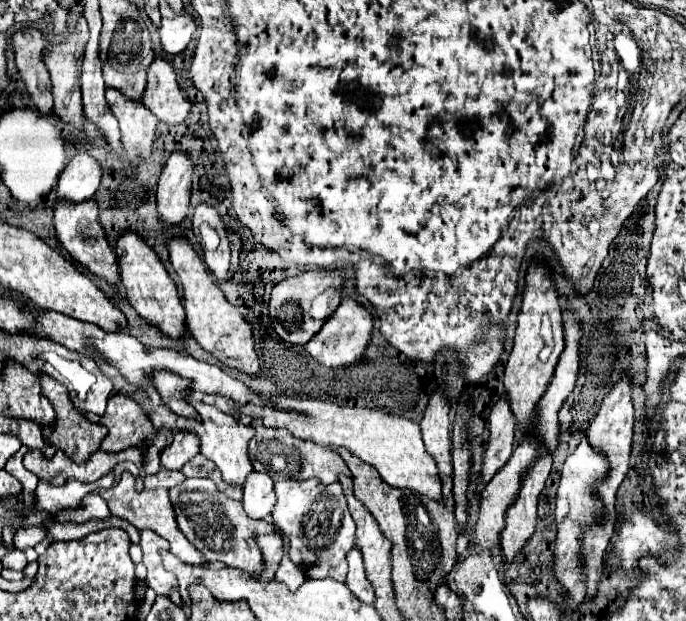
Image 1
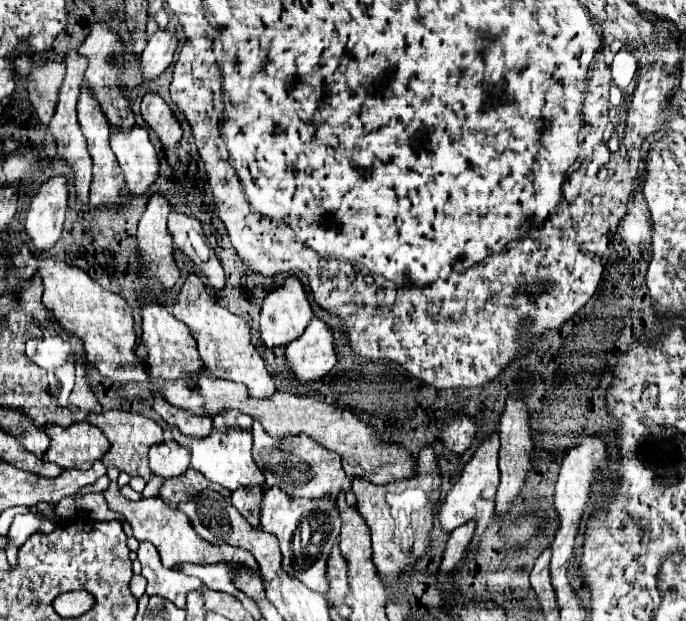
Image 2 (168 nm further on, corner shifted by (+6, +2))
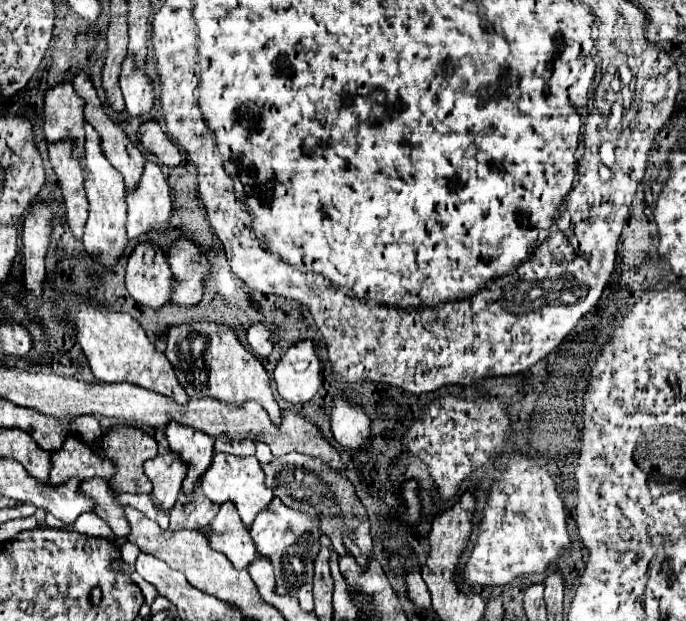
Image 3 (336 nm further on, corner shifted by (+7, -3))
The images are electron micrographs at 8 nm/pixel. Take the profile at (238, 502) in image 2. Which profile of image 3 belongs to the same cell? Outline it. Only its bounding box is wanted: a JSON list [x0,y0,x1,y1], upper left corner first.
[209,501,257,569]

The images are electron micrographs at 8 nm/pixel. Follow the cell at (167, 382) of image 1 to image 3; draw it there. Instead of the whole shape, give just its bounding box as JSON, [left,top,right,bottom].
[165,421,215,493]

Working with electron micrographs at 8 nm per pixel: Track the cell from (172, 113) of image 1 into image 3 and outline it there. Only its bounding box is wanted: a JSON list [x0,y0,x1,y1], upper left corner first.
[139,119,181,167]

